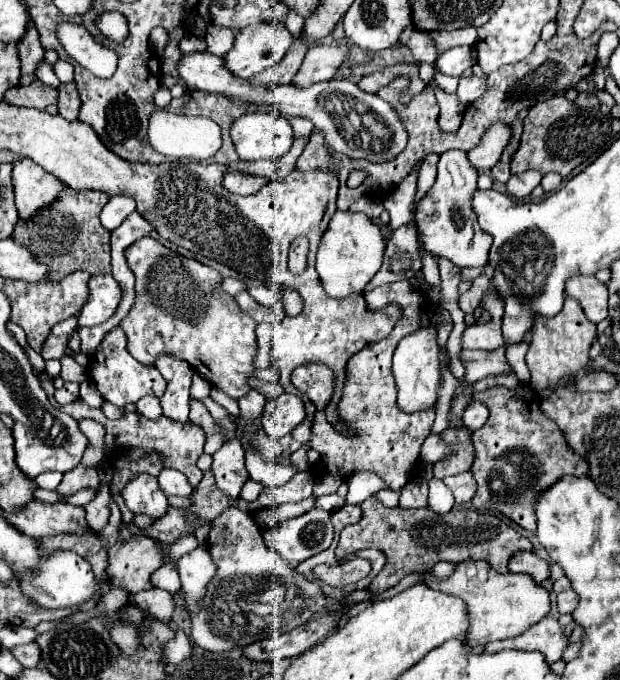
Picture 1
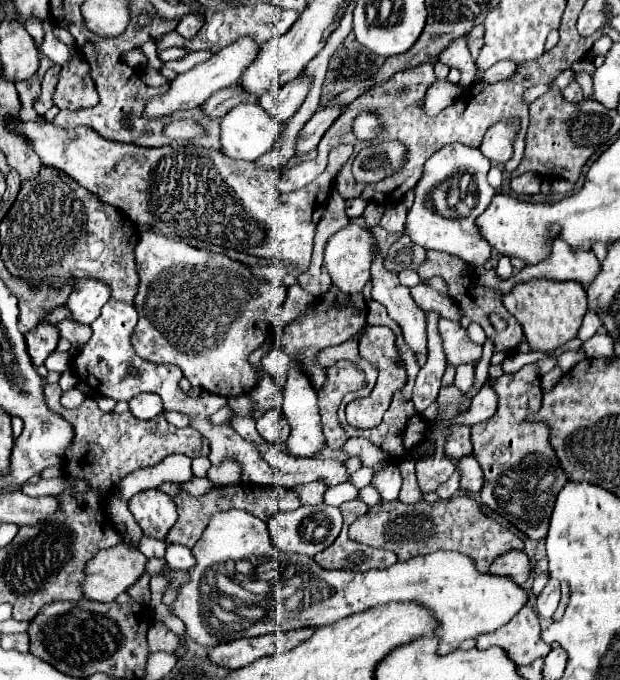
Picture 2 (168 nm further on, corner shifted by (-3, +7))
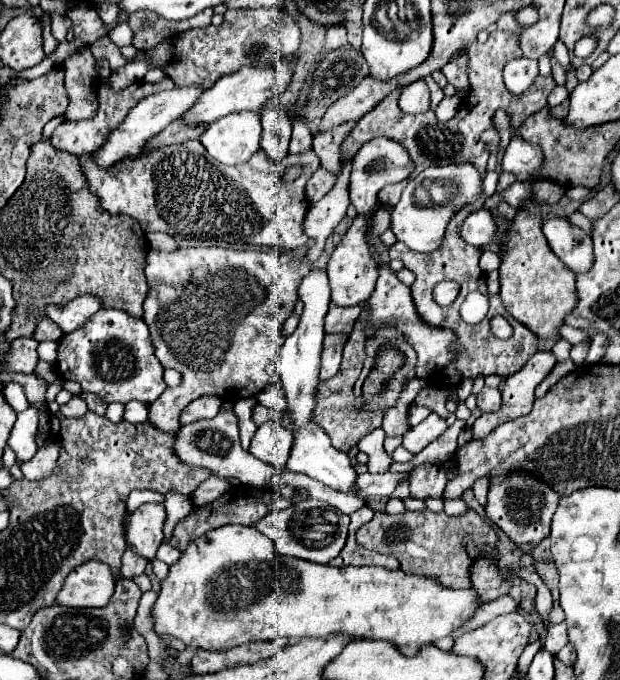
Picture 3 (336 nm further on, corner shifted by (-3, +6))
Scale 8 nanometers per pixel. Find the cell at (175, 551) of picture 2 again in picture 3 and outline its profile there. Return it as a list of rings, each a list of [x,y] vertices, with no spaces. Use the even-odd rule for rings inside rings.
[[[163,543],[163,545],[159,547],[159,551],[157,551],[157,557],[159,557],[161,561],[165,561],[167,565],[173,565],[175,561],[179,561],[181,551],[179,551],[179,549],[175,549],[175,547],[173,547],[173,545],[169,545],[169,543]]]

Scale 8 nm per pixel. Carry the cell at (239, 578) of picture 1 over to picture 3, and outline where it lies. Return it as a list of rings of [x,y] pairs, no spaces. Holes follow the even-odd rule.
[[[225,525],[225,527],[213,529],[213,531],[205,533],[203,537],[195,539],[183,551],[181,559],[169,567],[169,575],[161,583],[161,593],[159,593],[159,597],[153,605],[153,615],[155,615],[155,633],[159,633],[159,635],[169,633],[169,635],[181,639],[185,645],[191,645],[191,647],[197,647],[197,649],[221,651],[221,649],[231,649],[231,647],[251,643],[251,641],[273,641],[277,637],[287,637],[287,639],[295,641],[295,639],[305,639],[305,637],[327,637],[331,633],[345,633],[345,635],[355,635],[355,637],[365,637],[365,639],[391,641],[399,647],[401,653],[411,657],[411,655],[419,653],[419,649],[423,645],[431,645],[437,639],[453,635],[459,627],[463,627],[475,615],[475,611],[479,607],[481,607],[479,593],[475,593],[475,589],[471,589],[471,587],[469,589],[453,589],[453,587],[443,585],[441,581],[437,581],[437,577],[419,577],[419,575],[405,573],[401,569],[391,571],[391,569],[379,569],[379,567],[331,567],[331,565],[315,565],[315,563],[309,563],[309,561],[299,561],[299,559],[293,559],[293,557],[279,557],[275,553],[275,547],[271,545],[271,539],[261,535],[255,527],[251,527],[251,525]]]

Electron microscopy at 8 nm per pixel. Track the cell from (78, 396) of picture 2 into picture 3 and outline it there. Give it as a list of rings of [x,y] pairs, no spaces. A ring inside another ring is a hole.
[[[73,397],[69,403],[61,405],[59,409],[65,417],[81,417],[87,413],[87,403],[81,397]]]

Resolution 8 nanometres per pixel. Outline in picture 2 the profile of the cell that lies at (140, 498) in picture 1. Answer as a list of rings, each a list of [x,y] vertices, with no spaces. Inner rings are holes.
[[[159,488],[143,490],[129,500],[129,510],[143,534],[149,538],[165,538],[169,528],[177,522],[175,502]]]

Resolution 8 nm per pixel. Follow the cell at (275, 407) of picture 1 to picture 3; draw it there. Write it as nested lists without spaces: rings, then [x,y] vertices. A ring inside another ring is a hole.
[[[267,421],[259,425],[249,453],[273,467],[283,467],[289,457],[291,443],[293,435],[289,429],[285,429],[279,421]]]

